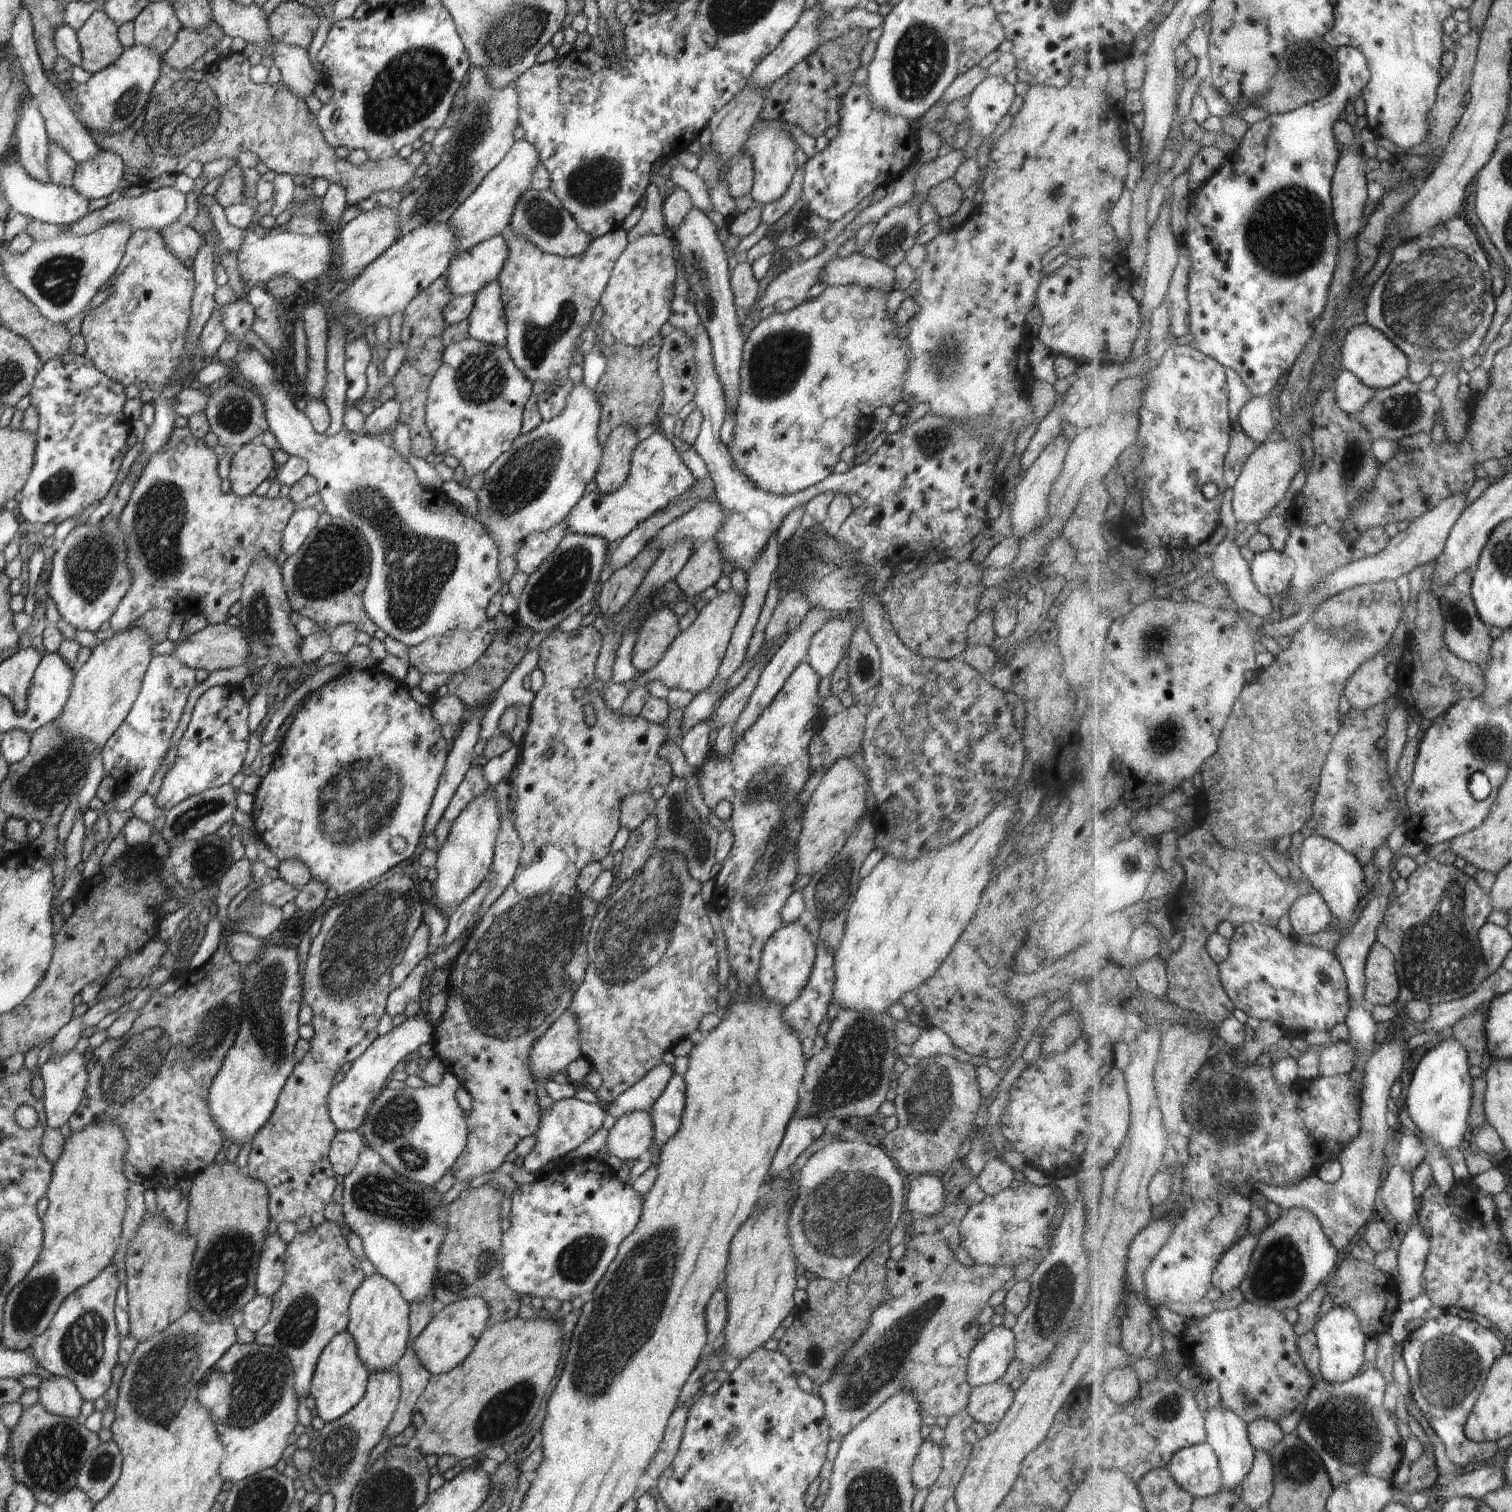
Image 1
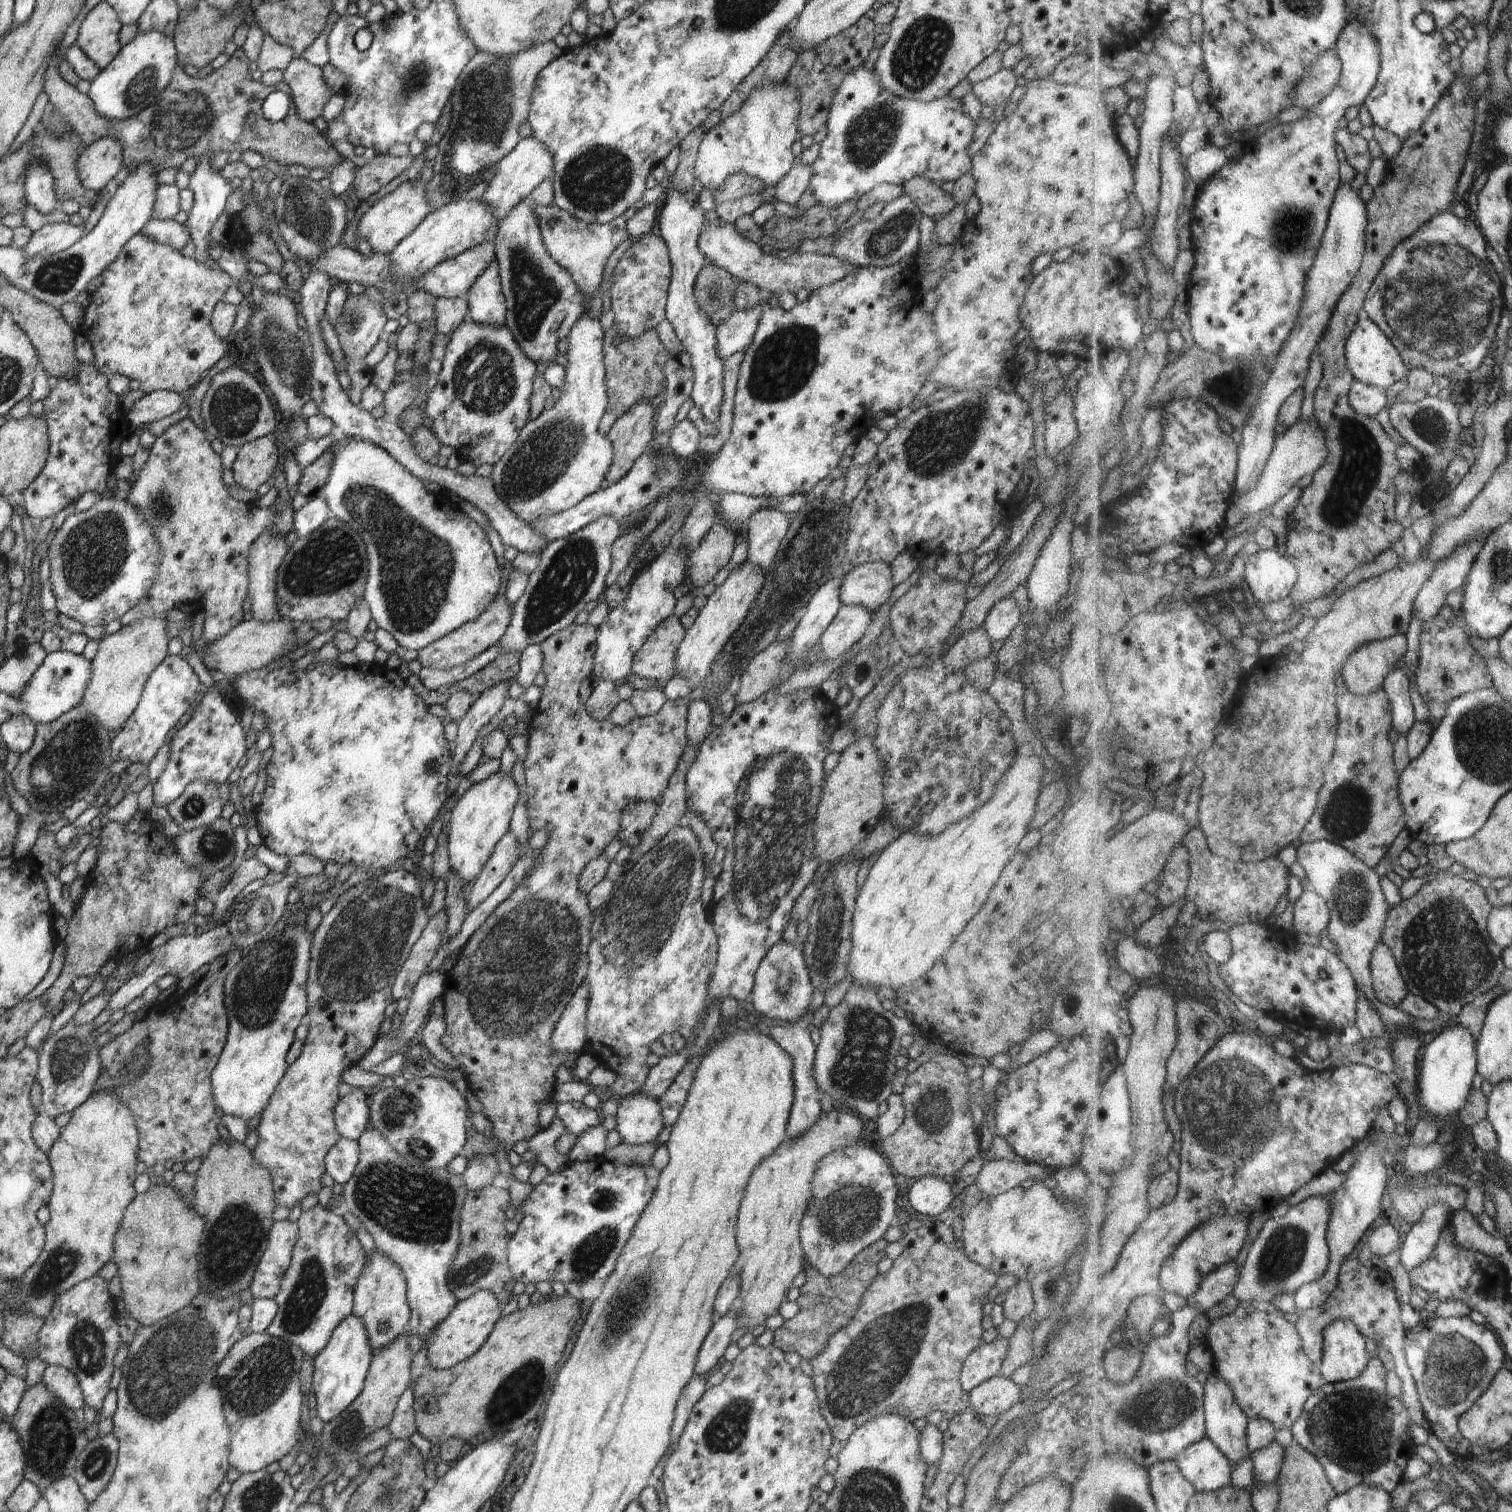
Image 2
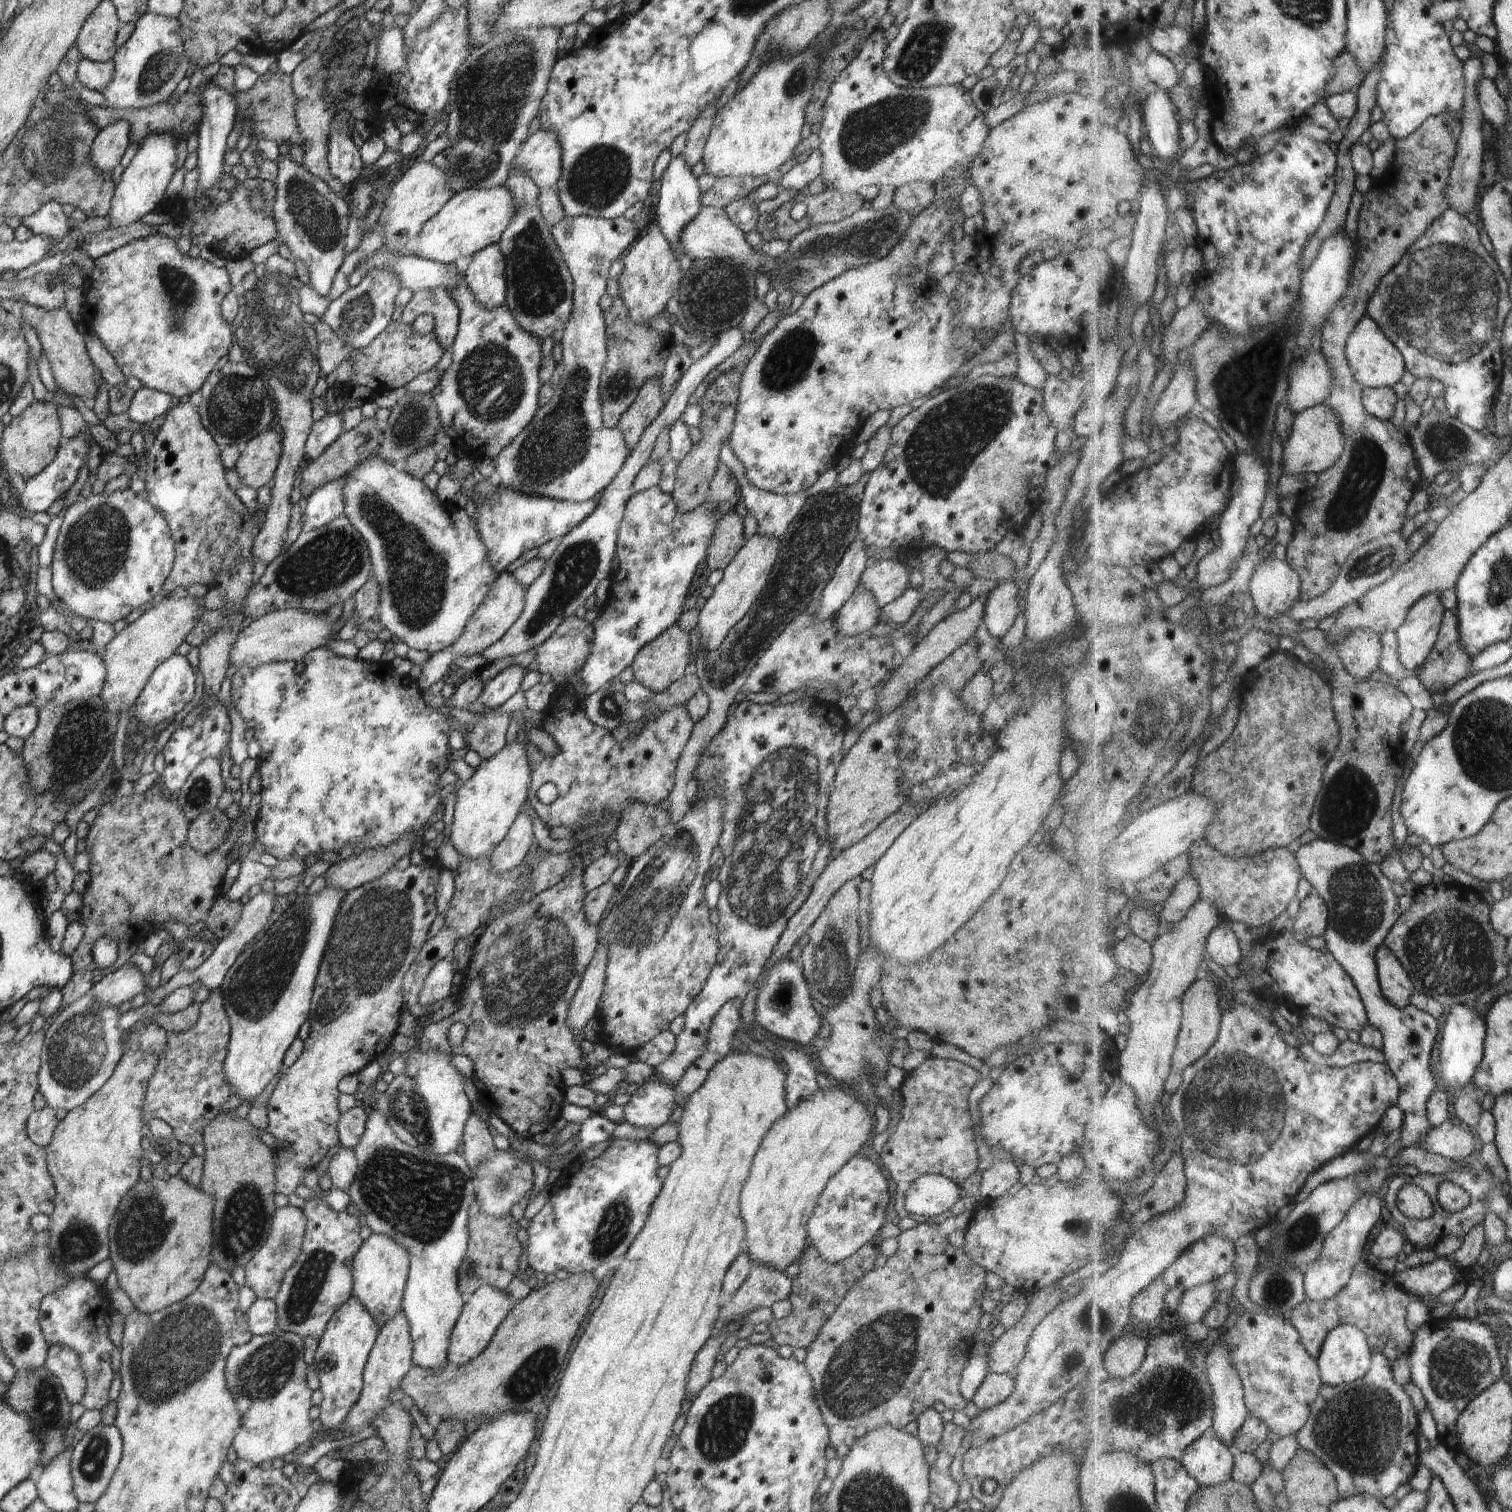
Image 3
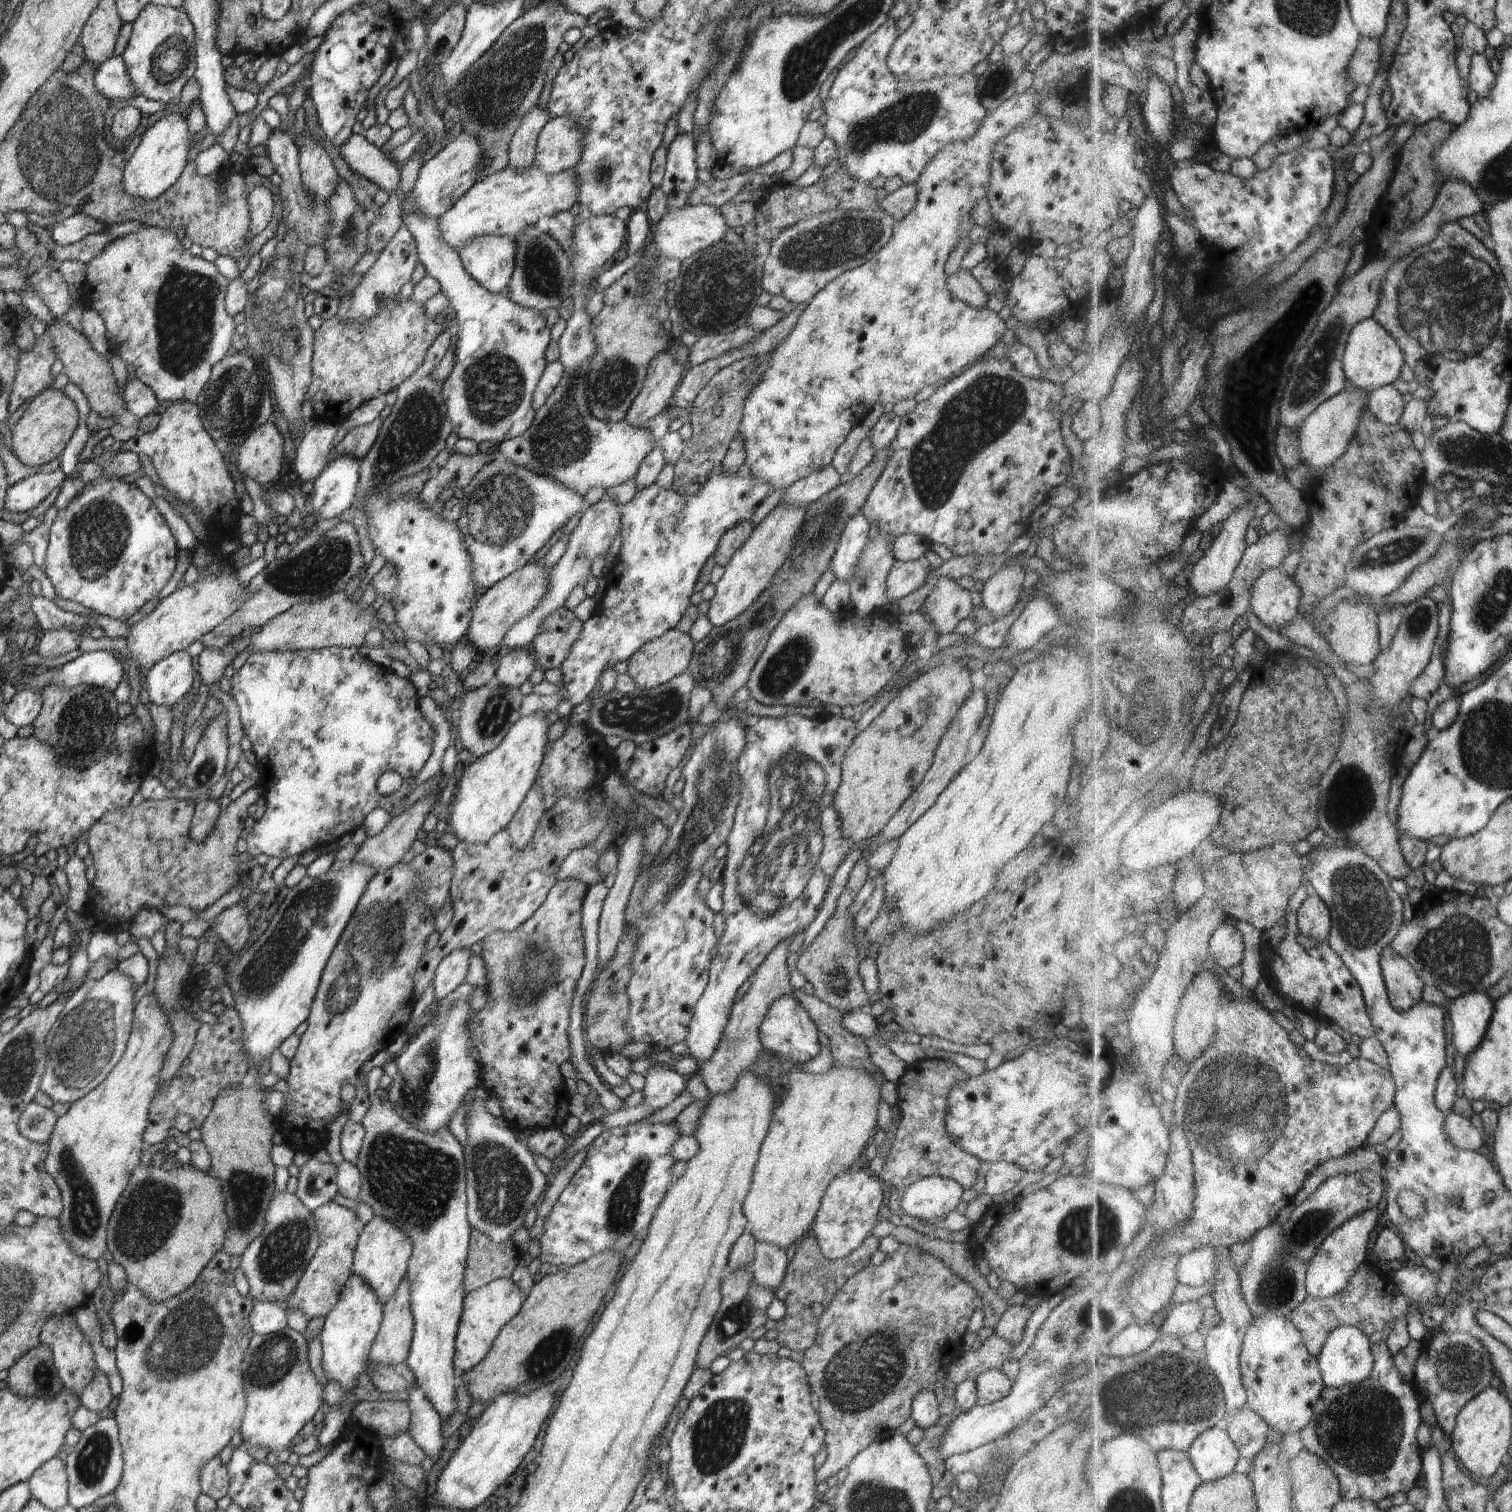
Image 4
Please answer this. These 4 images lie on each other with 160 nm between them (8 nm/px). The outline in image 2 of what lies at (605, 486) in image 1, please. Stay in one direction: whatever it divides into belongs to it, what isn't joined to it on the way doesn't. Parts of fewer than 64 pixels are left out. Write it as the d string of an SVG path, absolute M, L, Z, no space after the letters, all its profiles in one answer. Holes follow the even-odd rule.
M646 399L635 402L608 431L614 458L605 478L610 484L624 478L635 460L646 450L655 432L654 420L657 409Z

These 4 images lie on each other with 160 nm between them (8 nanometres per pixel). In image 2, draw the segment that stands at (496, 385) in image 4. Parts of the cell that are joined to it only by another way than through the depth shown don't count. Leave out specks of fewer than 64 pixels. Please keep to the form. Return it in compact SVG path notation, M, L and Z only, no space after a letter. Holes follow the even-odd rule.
M469 318L451 332L441 361L443 366L438 373L438 383L431 392L424 392L426 416L434 422L432 432L442 444L452 446L460 460L476 467L482 464L495 465L510 450L529 420L537 364L525 356L505 324L481 325Z

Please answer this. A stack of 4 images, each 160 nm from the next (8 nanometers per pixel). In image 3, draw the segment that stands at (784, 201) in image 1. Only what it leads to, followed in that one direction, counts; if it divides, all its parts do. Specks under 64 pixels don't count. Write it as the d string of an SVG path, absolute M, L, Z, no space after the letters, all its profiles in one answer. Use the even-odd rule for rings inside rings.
M818 149L808 152L805 162L798 163L789 172L783 174L778 183L779 189L802 190L807 187L823 171L823 158Z

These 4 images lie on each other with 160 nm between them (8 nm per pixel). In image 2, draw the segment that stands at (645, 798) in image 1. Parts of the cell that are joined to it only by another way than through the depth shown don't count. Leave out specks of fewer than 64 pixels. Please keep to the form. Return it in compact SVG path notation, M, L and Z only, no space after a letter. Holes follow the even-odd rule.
M631 801L621 817L621 830L617 835L622 844L634 849L642 834L648 830L656 816L657 804L654 801Z

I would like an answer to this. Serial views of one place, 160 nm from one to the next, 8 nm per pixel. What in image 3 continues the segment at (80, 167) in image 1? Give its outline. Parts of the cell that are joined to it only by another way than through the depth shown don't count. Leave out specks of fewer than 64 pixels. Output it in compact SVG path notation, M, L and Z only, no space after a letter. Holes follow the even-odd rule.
M117 120L99 130L92 146L90 146L90 160L96 172L111 172L120 164L120 159L129 145L130 128L128 122Z

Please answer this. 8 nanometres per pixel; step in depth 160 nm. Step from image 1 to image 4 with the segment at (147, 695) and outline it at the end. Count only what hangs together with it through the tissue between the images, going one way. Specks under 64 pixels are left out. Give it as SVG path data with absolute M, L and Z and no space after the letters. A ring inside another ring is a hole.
M186 649L153 664L143 674L150 702L169 708L180 702L192 690L194 668L192 657Z

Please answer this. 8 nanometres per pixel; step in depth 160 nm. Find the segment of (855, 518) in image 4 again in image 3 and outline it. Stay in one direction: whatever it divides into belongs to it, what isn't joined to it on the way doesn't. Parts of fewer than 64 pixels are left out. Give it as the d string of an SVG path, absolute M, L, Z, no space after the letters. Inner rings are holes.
M855 536L852 544L845 550L841 561L837 564L832 578L822 591L820 605L814 613L815 617L834 619L844 603L860 586L860 577L870 563L864 543Z

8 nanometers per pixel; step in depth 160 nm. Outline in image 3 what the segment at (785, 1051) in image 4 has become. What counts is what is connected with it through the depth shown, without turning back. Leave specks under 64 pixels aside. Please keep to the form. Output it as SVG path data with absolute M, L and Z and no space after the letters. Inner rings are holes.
M789 958L782 959L779 963L776 963L766 975L762 974L761 985L757 994L755 1004L755 1017L758 1024L768 1030L770 1034L778 1036L778 1038L784 1038L788 1042L796 1042L806 1046L806 1044L812 1043L812 1040L816 1038L818 1029L820 1027L820 1016L812 1007L810 1001L811 992L803 975L803 969L800 967L799 962L792 962Z

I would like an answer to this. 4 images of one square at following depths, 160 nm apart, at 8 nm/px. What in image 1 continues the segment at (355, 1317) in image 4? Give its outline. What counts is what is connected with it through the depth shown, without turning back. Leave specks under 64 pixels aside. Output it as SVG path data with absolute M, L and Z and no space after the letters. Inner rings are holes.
M348 1329L339 1332L321 1352L311 1380L309 1394L315 1400L316 1415L329 1423L337 1421L352 1410L352 1407L360 1402L366 1392L369 1373L366 1365L358 1356L352 1334Z

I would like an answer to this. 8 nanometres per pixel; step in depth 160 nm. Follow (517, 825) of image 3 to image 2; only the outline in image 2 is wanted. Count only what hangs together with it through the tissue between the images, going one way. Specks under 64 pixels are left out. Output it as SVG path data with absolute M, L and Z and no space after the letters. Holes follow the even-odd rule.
M508 831L496 844L466 898L469 912L482 904L482 901L511 873L512 867L519 859L519 846L517 836L512 831Z

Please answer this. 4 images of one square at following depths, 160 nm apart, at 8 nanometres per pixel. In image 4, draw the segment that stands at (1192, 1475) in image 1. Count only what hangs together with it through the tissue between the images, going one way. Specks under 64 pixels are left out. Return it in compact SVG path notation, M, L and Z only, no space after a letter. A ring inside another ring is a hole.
M1218 1427L1201 1434L1191 1446L1189 1454L1206 1483L1220 1481L1236 1472L1241 1459L1240 1448L1232 1436Z

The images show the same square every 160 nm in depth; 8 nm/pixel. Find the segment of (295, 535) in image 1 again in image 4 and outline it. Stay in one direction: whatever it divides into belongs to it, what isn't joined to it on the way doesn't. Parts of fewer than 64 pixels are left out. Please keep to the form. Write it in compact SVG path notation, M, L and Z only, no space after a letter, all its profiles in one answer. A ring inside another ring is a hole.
M340 455L329 461L313 482L314 493L307 509L317 520L338 517L355 502L361 464L358 459Z

